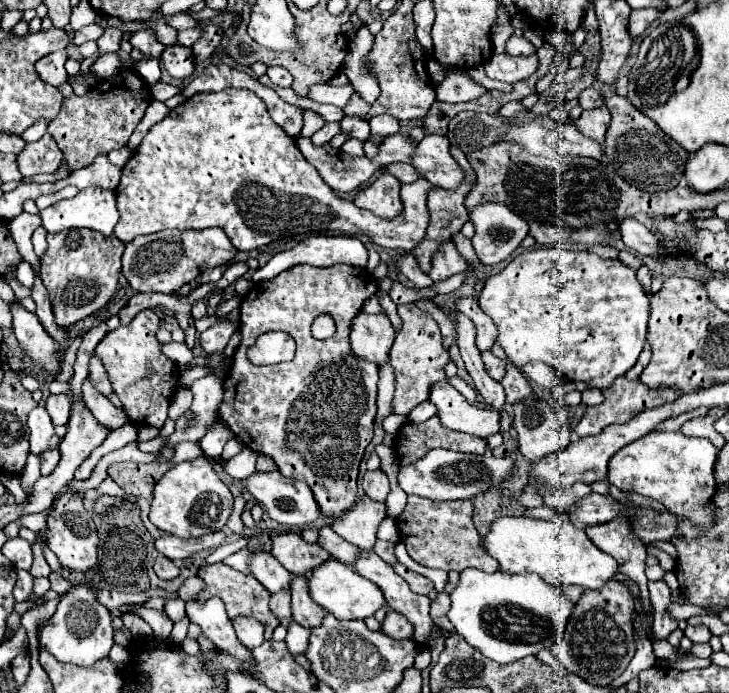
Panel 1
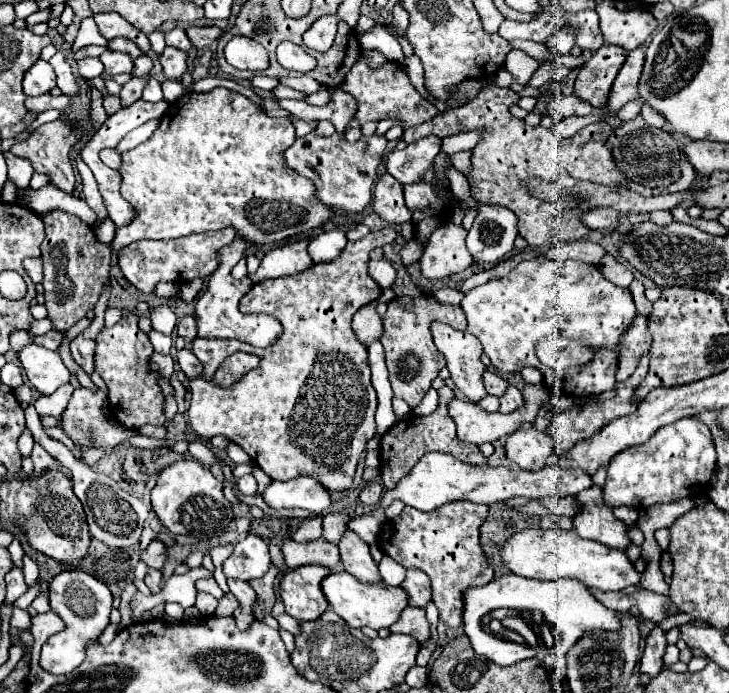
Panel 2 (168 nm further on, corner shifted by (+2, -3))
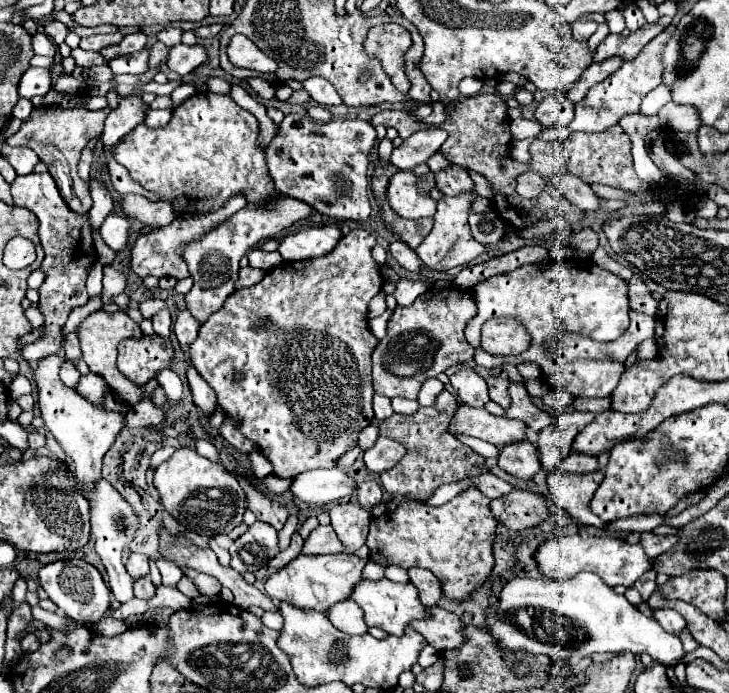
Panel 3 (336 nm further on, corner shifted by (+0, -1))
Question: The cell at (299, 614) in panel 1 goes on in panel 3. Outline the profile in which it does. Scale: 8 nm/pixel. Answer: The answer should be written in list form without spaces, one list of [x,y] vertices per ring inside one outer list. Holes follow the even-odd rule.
[[[347,553],[299,555],[265,581],[265,591],[269,597],[275,597],[279,601],[289,601],[295,607],[315,609],[315,611],[325,613],[331,605],[349,599],[353,585],[357,585],[357,581],[363,579],[361,573],[363,573],[365,563],[367,559],[359,559],[355,555],[349,557]]]

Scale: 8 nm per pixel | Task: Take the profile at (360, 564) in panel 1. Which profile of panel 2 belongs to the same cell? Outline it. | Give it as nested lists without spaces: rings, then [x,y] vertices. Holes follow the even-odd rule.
[[[347,531],[339,543],[341,565],[347,573],[361,579],[363,583],[383,583],[379,567],[369,553],[369,545],[361,541],[353,531]]]

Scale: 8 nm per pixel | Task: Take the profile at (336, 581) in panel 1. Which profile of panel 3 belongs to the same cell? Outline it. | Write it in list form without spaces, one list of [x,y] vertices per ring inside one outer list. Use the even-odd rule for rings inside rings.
[[[363,579],[351,593],[351,599],[359,603],[359,607],[365,611],[365,621],[369,627],[379,627],[391,635],[401,635],[409,627],[411,621],[415,619],[425,619],[429,617],[429,607],[419,601],[417,589],[411,583],[393,583],[389,579],[371,583]]]

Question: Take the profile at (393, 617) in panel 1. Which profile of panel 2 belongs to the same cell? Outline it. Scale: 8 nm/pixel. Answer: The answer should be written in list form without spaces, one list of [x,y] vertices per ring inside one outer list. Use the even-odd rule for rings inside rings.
[[[405,607],[403,615],[389,627],[391,633],[403,633],[415,637],[419,643],[429,639],[429,623],[425,619],[425,609],[417,607]]]

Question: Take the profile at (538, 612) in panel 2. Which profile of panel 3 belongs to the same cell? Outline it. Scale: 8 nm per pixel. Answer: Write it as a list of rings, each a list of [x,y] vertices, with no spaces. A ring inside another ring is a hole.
[[[587,571],[569,581],[511,579],[503,587],[497,605],[487,609],[487,627],[503,651],[525,649],[549,655],[551,659],[573,655],[581,659],[605,651],[631,651],[633,655],[649,653],[655,663],[673,669],[687,655],[677,635],[667,633],[655,619],[643,615],[623,595],[605,585],[601,577]],[[521,605],[527,605],[527,609]]]

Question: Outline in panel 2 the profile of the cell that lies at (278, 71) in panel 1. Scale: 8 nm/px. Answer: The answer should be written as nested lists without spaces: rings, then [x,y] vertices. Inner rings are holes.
[[[301,75],[301,77],[281,77],[279,79],[279,85],[285,85],[285,87],[291,87],[291,89],[297,89],[297,91],[303,91],[307,95],[315,93],[321,87],[315,79],[311,79],[307,75]]]

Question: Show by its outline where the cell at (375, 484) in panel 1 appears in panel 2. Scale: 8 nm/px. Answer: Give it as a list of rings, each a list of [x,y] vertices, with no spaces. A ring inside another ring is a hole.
[[[371,481],[363,489],[359,489],[359,501],[365,505],[379,503],[381,495],[383,495],[383,485],[379,481]]]

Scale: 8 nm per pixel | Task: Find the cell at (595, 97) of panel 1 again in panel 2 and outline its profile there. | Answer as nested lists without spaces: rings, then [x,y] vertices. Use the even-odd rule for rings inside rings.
[[[569,95],[569,97],[561,97],[557,101],[553,101],[549,105],[549,115],[559,123],[563,117],[571,117],[571,115],[589,115],[593,113],[593,107],[589,103],[583,103],[583,99],[579,99],[577,95]]]

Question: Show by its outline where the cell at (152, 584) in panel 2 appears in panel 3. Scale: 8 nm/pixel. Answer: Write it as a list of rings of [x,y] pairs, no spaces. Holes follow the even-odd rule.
[[[141,577],[133,583],[133,591],[135,591],[137,599],[151,599],[155,595],[155,585],[151,583],[151,579]]]

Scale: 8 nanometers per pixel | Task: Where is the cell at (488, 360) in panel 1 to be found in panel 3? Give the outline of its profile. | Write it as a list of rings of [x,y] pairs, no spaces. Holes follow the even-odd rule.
[[[487,377],[487,385],[489,385],[489,393],[491,399],[495,403],[499,403],[503,409],[509,409],[511,405],[511,397],[509,397],[509,381],[507,379],[499,379],[499,377]]]

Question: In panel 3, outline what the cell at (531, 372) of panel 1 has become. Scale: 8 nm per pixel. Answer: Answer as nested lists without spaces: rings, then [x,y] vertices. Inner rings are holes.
[[[521,363],[521,365],[517,365],[517,369],[519,369],[519,373],[521,373],[523,379],[539,379],[539,377],[541,377],[539,365],[533,365],[533,363]]]

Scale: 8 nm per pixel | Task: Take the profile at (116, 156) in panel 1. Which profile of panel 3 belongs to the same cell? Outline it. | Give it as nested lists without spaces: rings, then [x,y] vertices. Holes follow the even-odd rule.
[[[165,109],[165,111],[149,111],[149,115],[145,117],[145,125],[157,129],[157,127],[167,125],[169,119],[171,119],[171,109]]]

